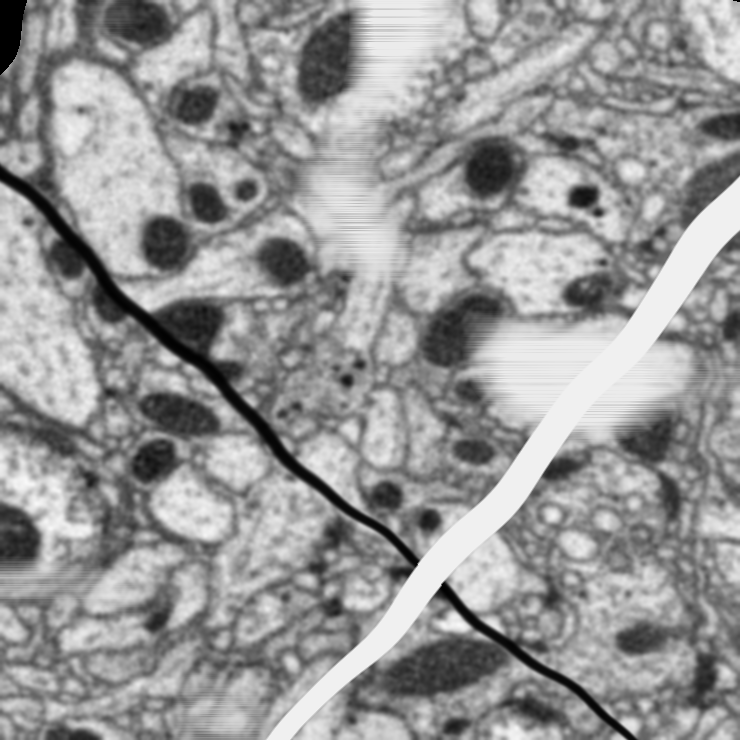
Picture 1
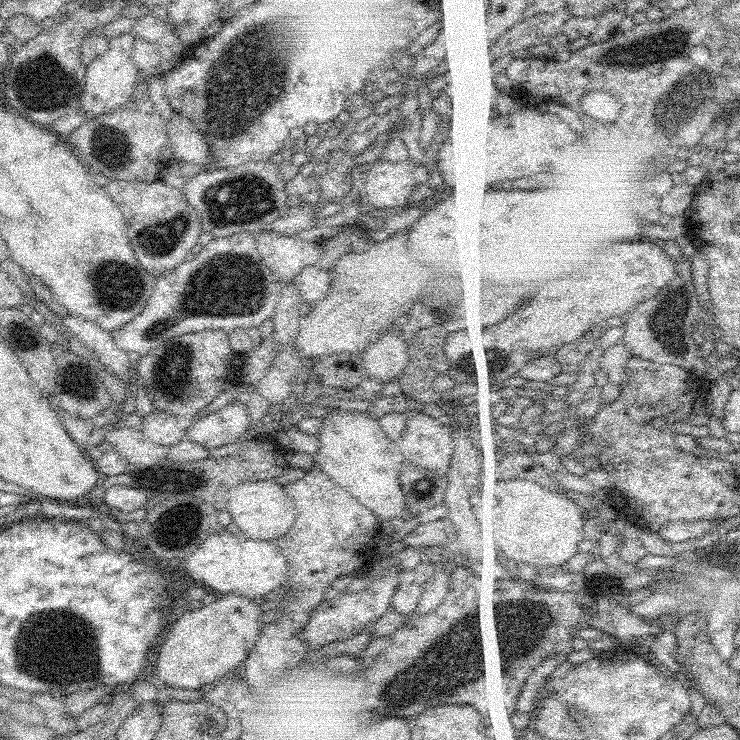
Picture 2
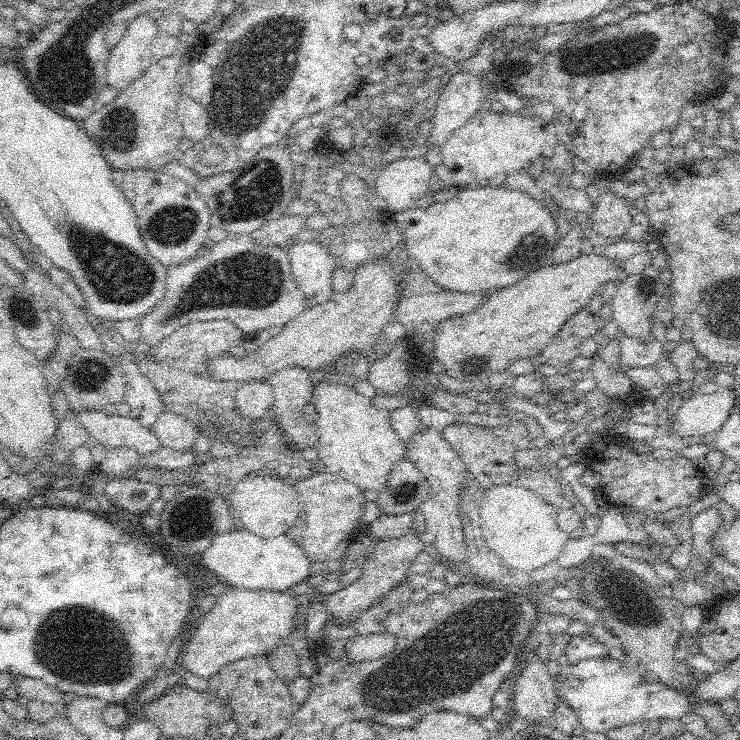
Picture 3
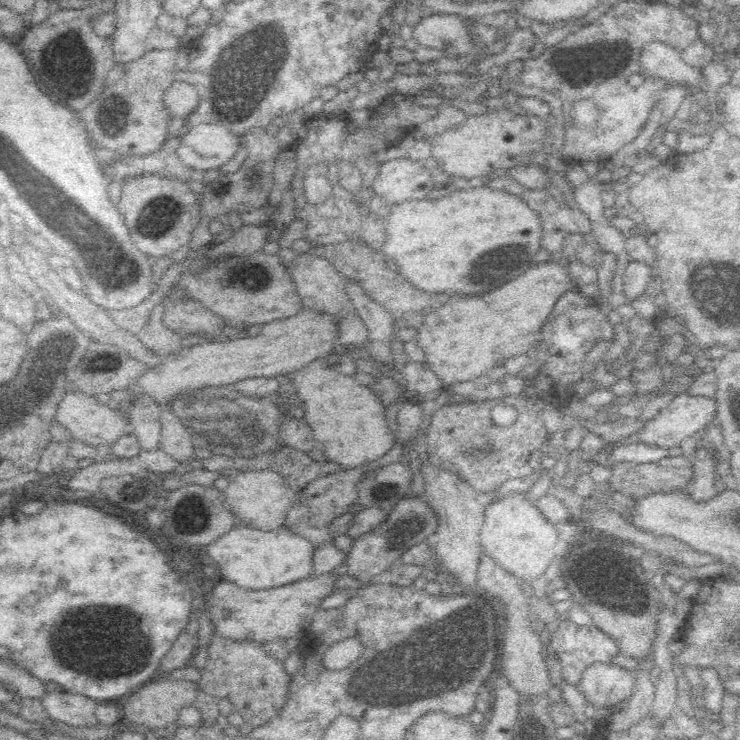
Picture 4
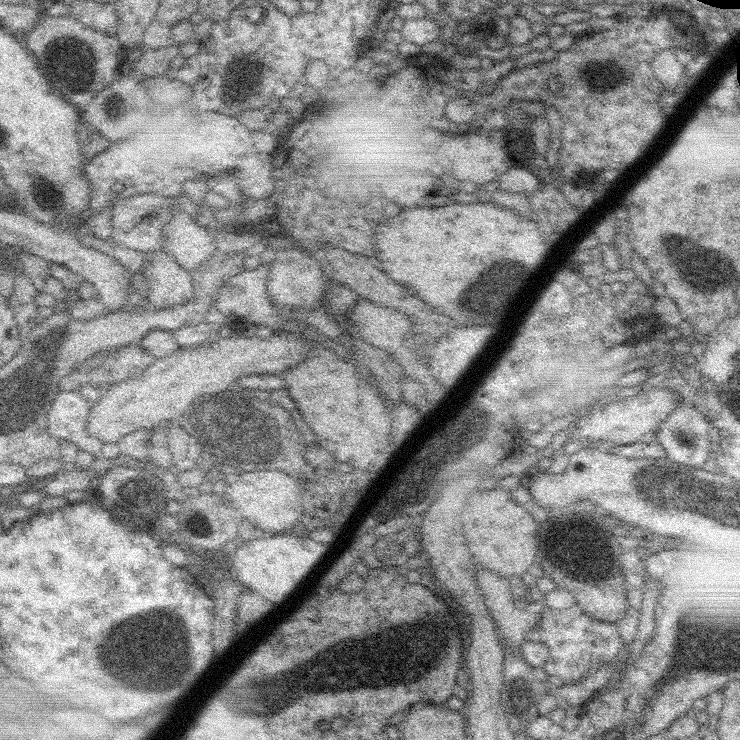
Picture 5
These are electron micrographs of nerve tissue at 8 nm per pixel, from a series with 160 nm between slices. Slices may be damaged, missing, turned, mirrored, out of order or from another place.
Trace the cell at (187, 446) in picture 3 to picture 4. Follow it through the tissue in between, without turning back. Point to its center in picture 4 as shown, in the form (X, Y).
(175, 440)

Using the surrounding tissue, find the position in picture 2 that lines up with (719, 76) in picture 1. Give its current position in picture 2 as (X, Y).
(658, 0)

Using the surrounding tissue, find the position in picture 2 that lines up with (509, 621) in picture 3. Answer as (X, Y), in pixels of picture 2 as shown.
(517, 620)

